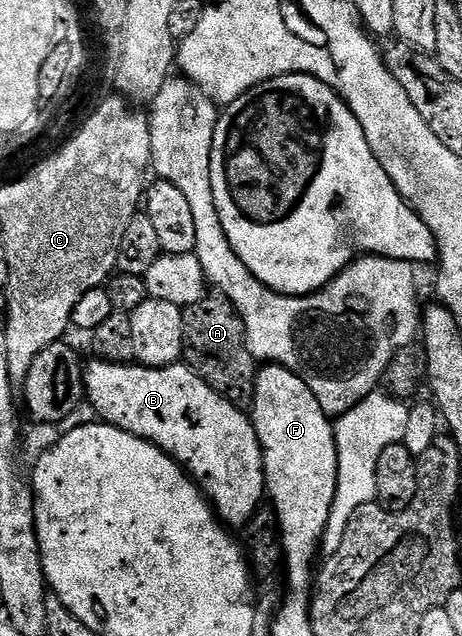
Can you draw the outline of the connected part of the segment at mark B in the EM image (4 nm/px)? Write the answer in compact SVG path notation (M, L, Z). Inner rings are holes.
M95 359L95 362L88 364L85 369L87 378L87 395L86 400L91 401L91 405L100 413L102 420L108 425L116 425L118 429L124 429L127 433L132 433L138 437L144 437L145 440L151 441L159 449L164 449L169 456L174 457L196 482L201 483L202 492L205 494L208 501L211 502L220 522L228 527L234 525L246 526L250 522L251 517L259 512L265 501L267 493L267 476L263 470L263 448L259 442L259 436L255 430L255 422L250 416L247 417L240 406L232 403L229 398L224 397L222 393L216 391L204 377L200 377L198 372L190 364L180 363L177 365L166 365L160 369L155 369L151 365L141 365L138 363L120 363L118 361L105 361Z

